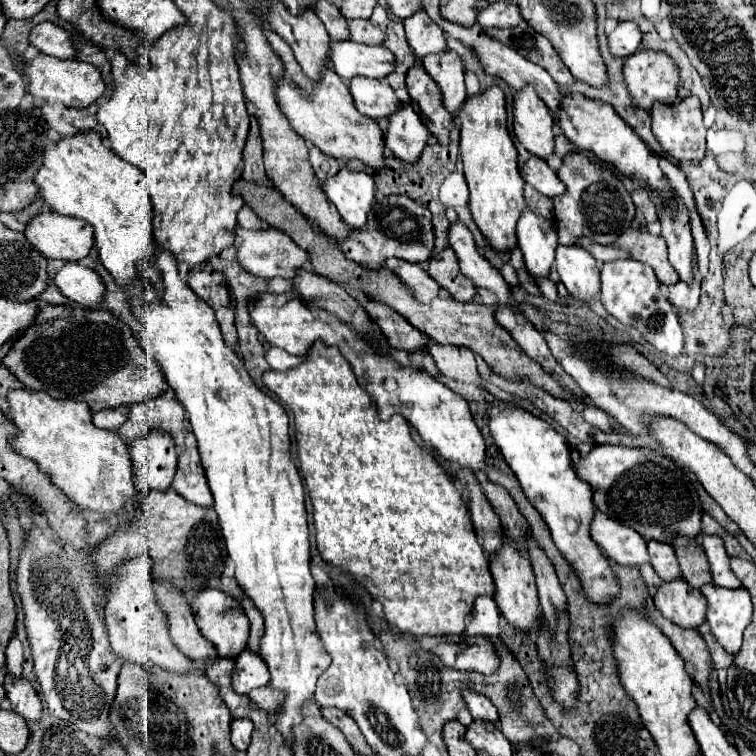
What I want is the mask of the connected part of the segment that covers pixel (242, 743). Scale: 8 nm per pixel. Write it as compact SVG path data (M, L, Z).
M237 718L231 720L231 744L245 752L251 744L251 732L253 732L253 722L249 722L247 718Z

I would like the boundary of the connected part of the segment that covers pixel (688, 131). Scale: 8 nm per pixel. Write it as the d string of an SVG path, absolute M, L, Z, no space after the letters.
M691 96L677 104L655 104L651 118L653 118L653 136L671 158L679 162L685 160L691 162L691 160L701 160L705 156L705 126L703 126L699 98Z

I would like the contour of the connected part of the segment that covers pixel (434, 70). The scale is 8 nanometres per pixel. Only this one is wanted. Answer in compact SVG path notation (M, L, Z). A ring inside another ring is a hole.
M451 50L445 56L425 56L423 68L427 74L437 82L443 106L449 114L455 114L455 110L461 106L461 100L465 100L465 82L463 82L463 64L461 58Z

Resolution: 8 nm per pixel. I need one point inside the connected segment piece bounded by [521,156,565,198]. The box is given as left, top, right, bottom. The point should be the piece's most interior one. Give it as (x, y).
(536, 172)

